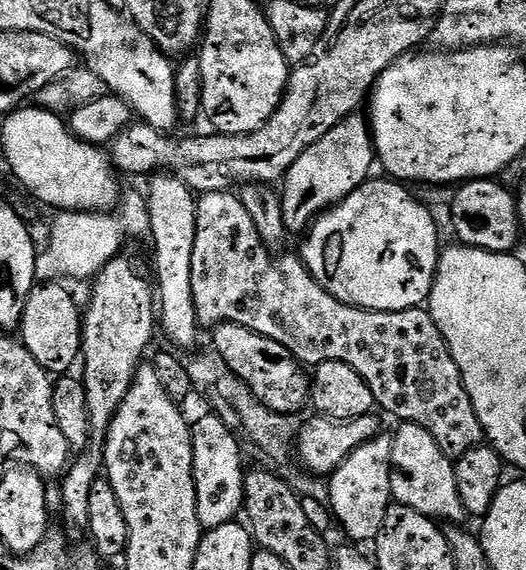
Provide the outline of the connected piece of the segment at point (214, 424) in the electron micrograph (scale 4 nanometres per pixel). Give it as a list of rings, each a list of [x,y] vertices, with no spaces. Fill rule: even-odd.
[[[207,412],[204,418],[199,418],[196,422],[194,419],[191,426],[197,516],[204,531],[234,522],[244,513],[243,479],[245,465],[243,466],[243,454],[239,451],[238,441],[240,442],[240,439],[237,437],[236,431],[214,412]]]

